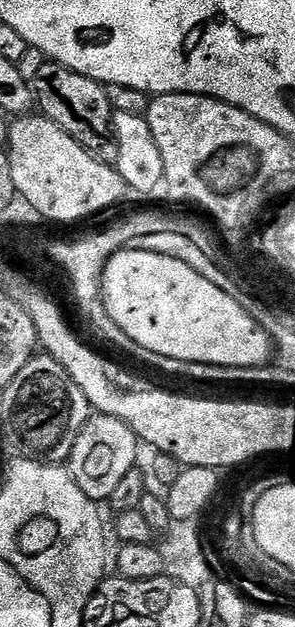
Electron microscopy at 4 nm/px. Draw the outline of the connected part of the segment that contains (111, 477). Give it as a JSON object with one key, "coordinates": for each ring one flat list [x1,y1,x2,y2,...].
{"coordinates":[[91,416,80,431,68,462,74,482,84,491,84,495,88,495,96,503,105,502,112,495,112,491,116,491,120,479,124,479,128,471,135,469,138,445,140,446,138,434,133,433,119,417]]}

